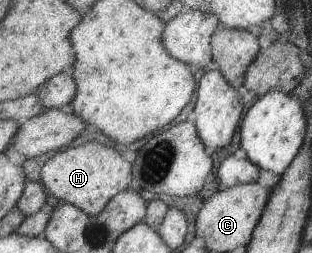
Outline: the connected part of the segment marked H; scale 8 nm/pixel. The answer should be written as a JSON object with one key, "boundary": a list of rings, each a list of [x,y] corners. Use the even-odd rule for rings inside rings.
{"boundary":[[[89,140],[84,145],[67,147],[59,151],[42,166],[41,182],[59,202],[71,203],[92,217],[101,214],[111,200],[130,188],[134,181],[134,163],[125,160],[121,147],[111,148],[111,143],[97,144]]]}

